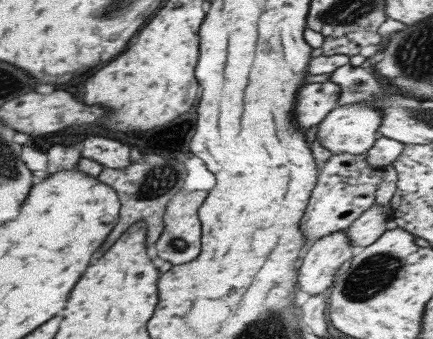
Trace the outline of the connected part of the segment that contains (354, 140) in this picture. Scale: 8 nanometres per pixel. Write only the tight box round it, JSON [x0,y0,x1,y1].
[315,100,380,154]

